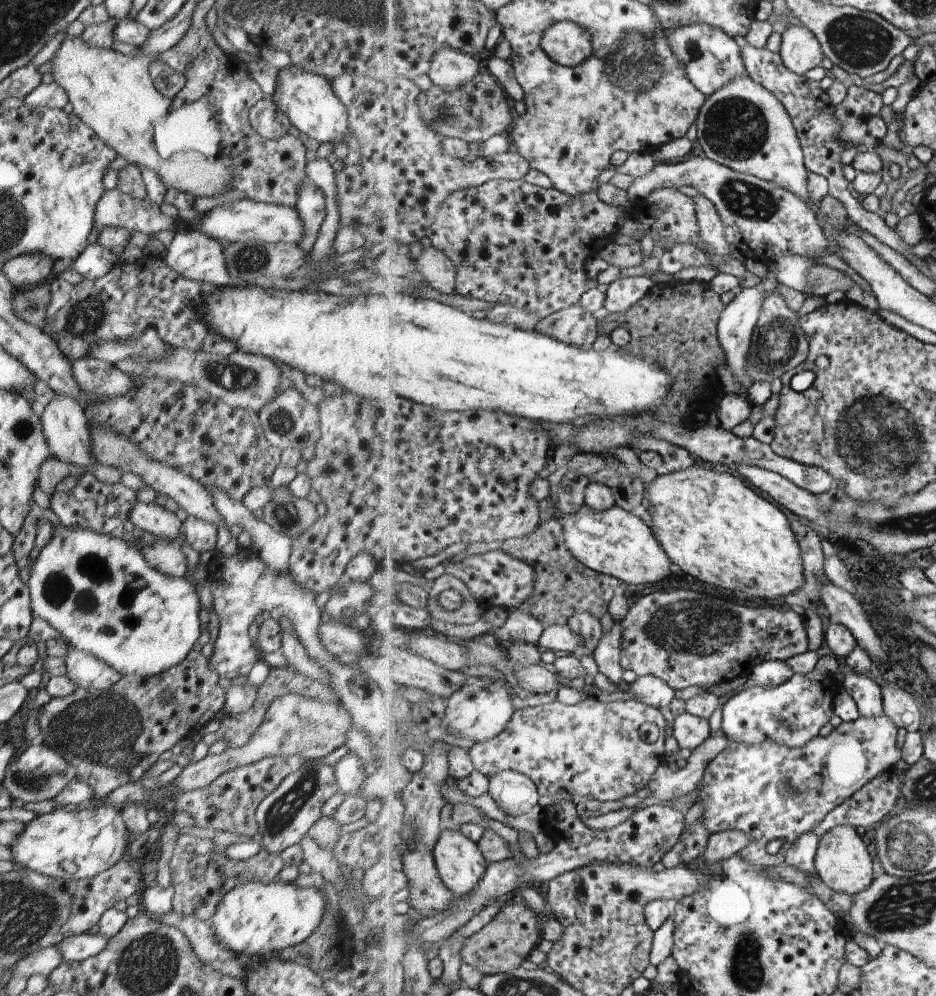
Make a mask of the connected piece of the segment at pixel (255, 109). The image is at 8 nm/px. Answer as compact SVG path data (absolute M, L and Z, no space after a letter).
M259 99L251 109L248 110L248 121L255 132L264 139L276 139L285 135L290 126L289 119L269 102Z

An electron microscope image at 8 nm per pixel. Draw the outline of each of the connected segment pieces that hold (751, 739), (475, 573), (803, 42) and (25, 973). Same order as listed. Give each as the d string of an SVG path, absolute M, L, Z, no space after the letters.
M816 669L809 674L795 673L785 684L773 687L754 686L733 695L724 705L724 719L722 729L728 737L737 742L744 742L753 746L771 739L791 748L805 746L819 736L819 730L831 720L835 714L834 698L843 691L843 684L835 680L830 674L818 672Z
M496 549L484 554L467 557L464 561L447 560L439 564L435 570L429 570L425 576L429 580L437 580L443 574L453 574L461 578L464 584L471 588L473 600L477 598L481 604L487 606L503 606L510 611L519 608L528 601L535 590L536 570L525 561L516 559L513 555Z
M791 25L781 34L780 53L784 63L797 74L803 75L815 66L826 66L828 59L817 35L805 25Z
M55 945L40 948L17 960L10 968L10 974L23 976L23 978L28 978L31 975L43 975L47 977L61 962L60 952Z

